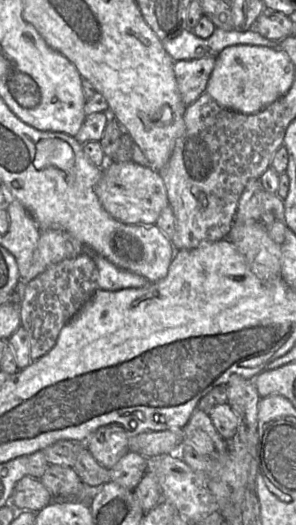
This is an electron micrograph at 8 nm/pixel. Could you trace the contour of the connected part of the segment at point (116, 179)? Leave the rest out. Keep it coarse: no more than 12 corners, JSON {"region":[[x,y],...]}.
{"region":[[106,162],[95,192],[124,224],[154,225],[169,205],[159,171]]}

